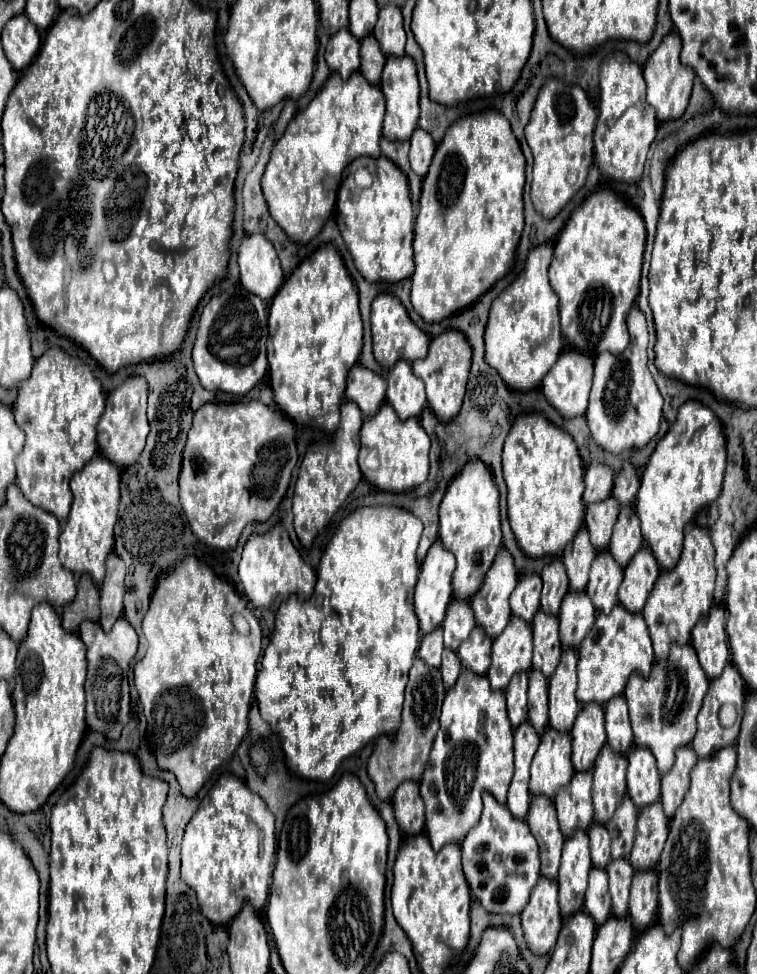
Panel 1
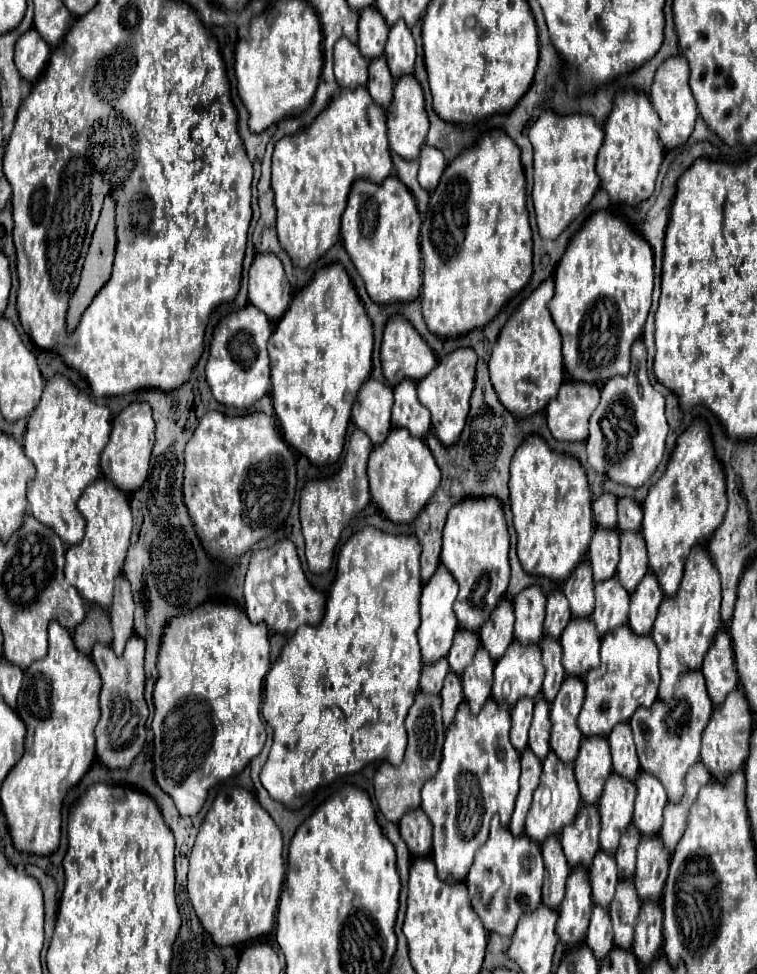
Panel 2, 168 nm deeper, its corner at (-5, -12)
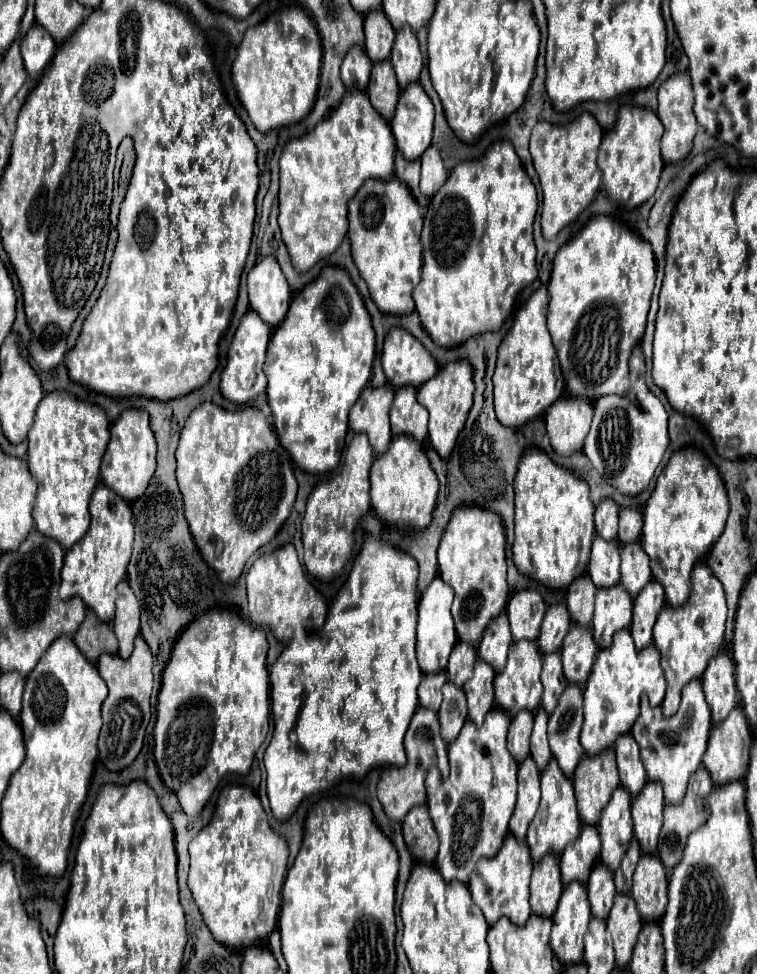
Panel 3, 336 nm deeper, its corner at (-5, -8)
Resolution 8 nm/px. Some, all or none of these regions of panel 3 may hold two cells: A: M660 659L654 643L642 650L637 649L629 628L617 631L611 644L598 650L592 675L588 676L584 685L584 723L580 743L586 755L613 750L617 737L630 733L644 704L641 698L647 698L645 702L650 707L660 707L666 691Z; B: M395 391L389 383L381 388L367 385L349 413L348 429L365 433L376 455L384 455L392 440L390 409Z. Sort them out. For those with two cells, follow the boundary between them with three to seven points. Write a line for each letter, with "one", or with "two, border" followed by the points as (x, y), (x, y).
A: one
B: one

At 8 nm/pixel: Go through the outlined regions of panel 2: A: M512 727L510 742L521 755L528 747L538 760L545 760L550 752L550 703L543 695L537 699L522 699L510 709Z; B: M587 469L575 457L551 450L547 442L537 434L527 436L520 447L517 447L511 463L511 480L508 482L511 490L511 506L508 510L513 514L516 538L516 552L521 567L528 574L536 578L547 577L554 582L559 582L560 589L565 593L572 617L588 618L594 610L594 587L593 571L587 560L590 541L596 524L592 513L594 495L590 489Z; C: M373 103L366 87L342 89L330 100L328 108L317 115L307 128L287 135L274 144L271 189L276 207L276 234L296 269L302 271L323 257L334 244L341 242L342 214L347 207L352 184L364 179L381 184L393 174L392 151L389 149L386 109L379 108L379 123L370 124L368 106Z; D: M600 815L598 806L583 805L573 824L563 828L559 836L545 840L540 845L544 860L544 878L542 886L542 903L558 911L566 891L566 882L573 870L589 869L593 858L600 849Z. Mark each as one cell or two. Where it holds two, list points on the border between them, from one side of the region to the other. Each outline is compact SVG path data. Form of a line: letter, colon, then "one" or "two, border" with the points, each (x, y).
A: two, border (534, 701), (527, 735), (528, 746)
B: two, border (586, 560), (579, 564), (569, 574), (568, 578), (560, 584)
C: one
D: two, border (559, 836), (561, 850), (568, 866), (572, 870)

